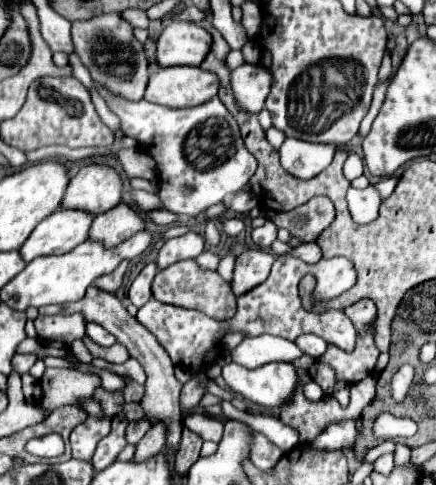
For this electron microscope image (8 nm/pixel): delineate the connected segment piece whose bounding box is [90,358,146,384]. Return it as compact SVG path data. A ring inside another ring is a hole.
M95 358L90 362L90 364L92 364L94 368L105 369L115 374L128 376L134 382L140 382L140 384L144 384L144 382L146 382L144 368L142 368L142 366L138 364L138 360L134 360L134 358L130 358L128 362L124 362L123 364L112 364L110 362L106 362L106 360Z

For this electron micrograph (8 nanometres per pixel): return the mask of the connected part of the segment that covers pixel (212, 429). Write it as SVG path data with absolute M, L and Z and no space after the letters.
M200 410L188 412L184 418L184 426L192 432L196 432L202 440L212 440L212 442L220 442L222 438L222 420L212 418Z

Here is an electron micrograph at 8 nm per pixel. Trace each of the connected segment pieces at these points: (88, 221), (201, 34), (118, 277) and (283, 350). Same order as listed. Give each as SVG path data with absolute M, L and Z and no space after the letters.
M60 208L56 214L50 214L38 228L30 234L28 242L20 248L24 262L32 262L38 256L62 254L76 248L80 242L88 240L94 214L84 210Z
M170 22L158 38L160 66L200 66L212 48L212 34L196 22Z
M122 262L122 264L118 266L118 270L116 270L116 272L112 272L110 276L106 274L104 278L96 280L94 284L98 284L98 288L102 288L102 290L106 290L106 292L112 292L112 294L114 294L116 290L120 290L120 288L122 288L122 278L124 278L126 270L128 270L128 262Z
M262 334L256 338L244 338L230 354L240 366L260 368L268 362L294 362L302 356L302 350L290 340Z

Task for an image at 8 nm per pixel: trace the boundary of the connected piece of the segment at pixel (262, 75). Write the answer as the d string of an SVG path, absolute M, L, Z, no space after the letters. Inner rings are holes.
M244 64L232 70L234 98L244 112L258 114L272 88L272 70L262 64Z

